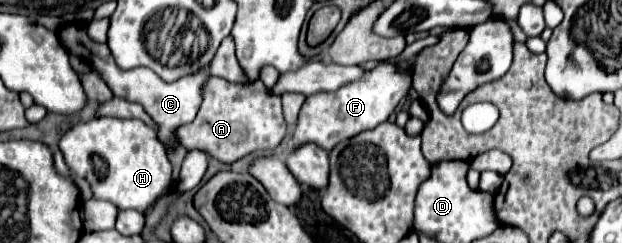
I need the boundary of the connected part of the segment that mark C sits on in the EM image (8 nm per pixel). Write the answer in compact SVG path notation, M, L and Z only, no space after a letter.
M82 22L66 24L64 28L60 28L58 38L70 54L74 54L74 56L78 56L78 58L96 66L98 74L108 82L114 96L120 96L120 98L126 98L130 102L138 102L138 104L144 106L144 110L148 112L148 116L156 124L156 136L162 144L168 144L170 148L174 148L178 144L178 138L176 138L178 126L186 124L186 122L192 122L198 108L200 108L200 90L202 90L202 84L206 82L204 70L200 70L196 74L190 74L190 76L184 76L184 78L180 78L172 84L166 84L148 68L120 70L114 64L114 58L110 56L110 50L108 50L106 44L90 44L90 40L86 40L86 26Z

